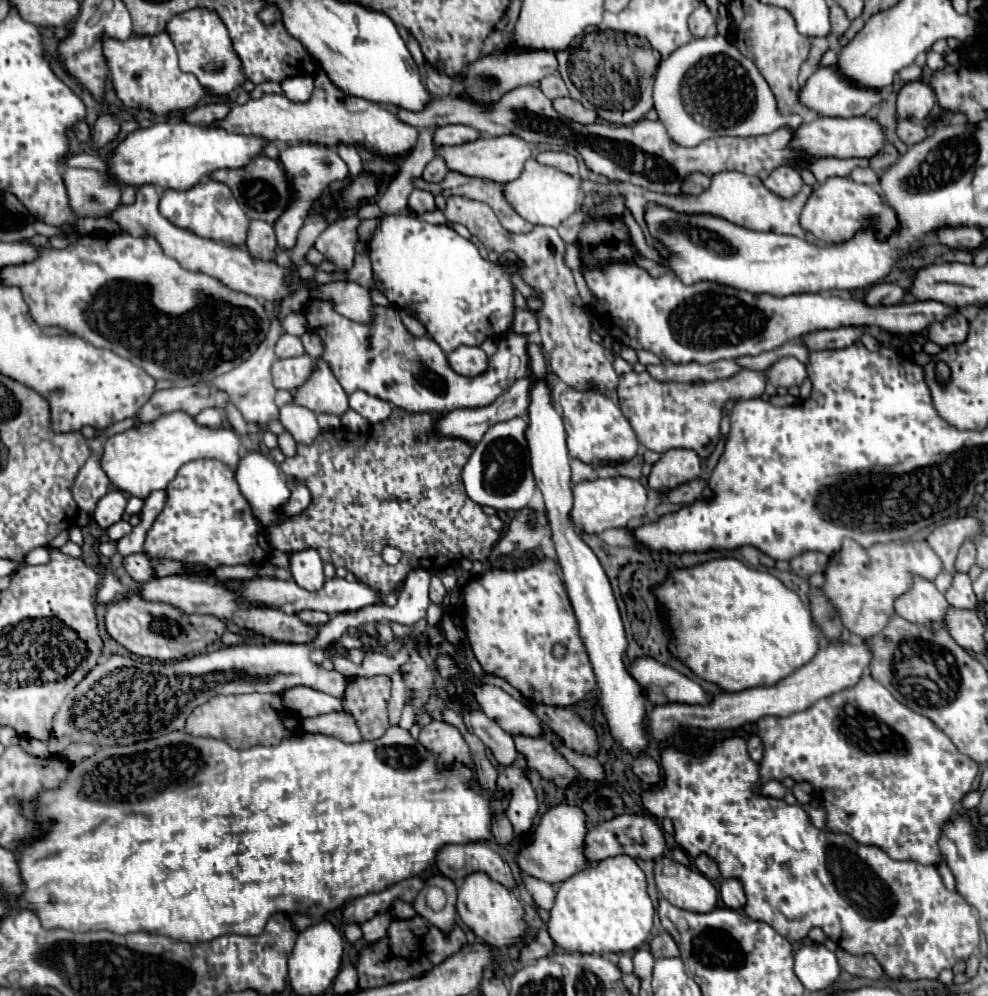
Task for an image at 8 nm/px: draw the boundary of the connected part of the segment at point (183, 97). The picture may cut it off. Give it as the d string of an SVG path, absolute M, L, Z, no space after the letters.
M166 30L154 36L130 36L128 40L104 36L102 52L110 70L114 92L126 108L150 110L156 116L164 116L168 112L192 110L208 96L194 74L178 68L178 52Z

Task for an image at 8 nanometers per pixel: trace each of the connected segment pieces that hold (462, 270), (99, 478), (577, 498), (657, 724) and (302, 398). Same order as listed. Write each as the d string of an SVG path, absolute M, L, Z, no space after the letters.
M388 214L380 220L368 242L368 256L374 272L374 286L390 302L400 304L416 312L416 318L424 324L428 334L450 354L458 346L480 346L486 338L498 340L510 330L514 320L514 284L512 274L520 274L520 258L514 252L504 252L498 262L484 258L478 248L454 232L450 226L434 226L408 214Z
M92 438L88 446L92 448L92 456L84 464L84 468L80 468L80 472L78 472L74 486L72 486L72 496L82 512L92 514L98 500L108 492L110 482L108 482L108 476L104 474L104 470L100 468L102 442L98 438Z
M598 478L584 484L574 484L572 520L584 532L600 534L608 528L628 528L630 522L640 522L646 514L646 488L632 478Z
M828 644L826 648L818 650L816 656L786 676L784 680L776 682L774 686L762 686L762 688L750 688L742 692L722 692L714 696L712 704L706 706L684 706L684 704L670 704L670 706L656 706L648 714L648 724L652 728L654 738L664 740L674 736L678 730L684 728L700 728L700 730L734 730L744 726L746 722L756 724L762 716L790 716L794 712L806 710L816 700L830 696L834 692L840 692L856 680L860 680L864 668L870 664L870 648L868 644L852 646L852 644Z
M316 358L312 374L300 388L296 388L292 402L310 408L316 414L342 416L348 410L348 394L344 392L324 358Z

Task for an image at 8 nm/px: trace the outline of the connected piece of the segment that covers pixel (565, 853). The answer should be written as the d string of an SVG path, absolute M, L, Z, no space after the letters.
M566 804L550 808L540 818L540 824L534 830L532 844L526 844L518 852L520 870L526 872L528 876L534 876L548 884L560 884L560 882L568 880L570 876L574 876L576 872L584 870L590 864L590 860L584 854L584 850L586 850L584 840L586 840L588 830L590 830L590 824L588 824L586 812L582 808L566 806Z

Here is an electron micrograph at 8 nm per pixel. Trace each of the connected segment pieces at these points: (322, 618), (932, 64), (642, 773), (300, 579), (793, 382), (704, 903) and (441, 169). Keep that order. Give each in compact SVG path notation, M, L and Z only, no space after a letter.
M304 610L304 612L298 614L298 618L304 620L306 624L312 624L312 626L318 626L318 624L324 624L324 622L330 620L328 614L324 614L324 612L314 612L314 610Z
M930 50L930 52L928 52L928 68L930 68L932 72L946 68L946 56L944 56L944 54L936 54L936 52Z
M640 756L640 760L632 760L632 770L634 770L634 774L636 774L642 782L646 782L646 784L650 784L650 786L654 786L654 784L658 784L658 782L662 780L660 766L658 766L658 762L652 760L650 756Z
M314 548L294 552L290 556L290 570L296 584L304 590L320 590L324 586L324 562Z
M780 358L768 368L768 382L774 386L800 386L808 378L806 366L796 358Z
M658 858L654 874L660 894L676 908L700 914L716 908L718 890L704 874L670 858Z
M434 156L434 160L426 166L426 170L424 170L422 176L424 176L428 182L440 182L440 180L444 180L446 172L448 172L448 168L446 168L444 158L442 158L442 156Z

